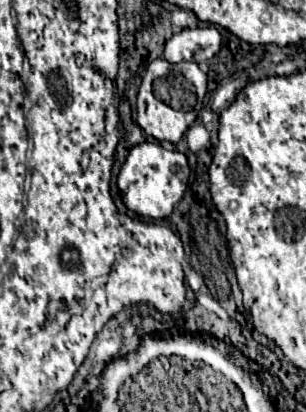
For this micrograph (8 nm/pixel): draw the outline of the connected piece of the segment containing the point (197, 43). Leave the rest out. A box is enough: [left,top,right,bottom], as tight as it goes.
[163,26,221,64]

